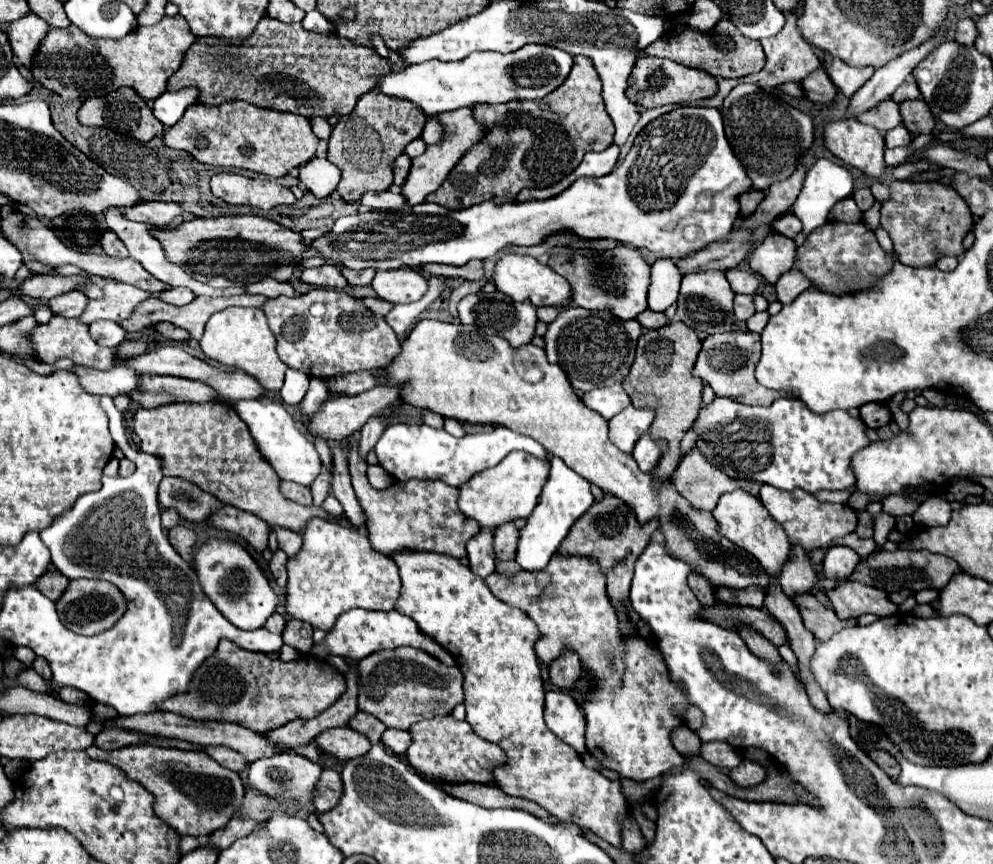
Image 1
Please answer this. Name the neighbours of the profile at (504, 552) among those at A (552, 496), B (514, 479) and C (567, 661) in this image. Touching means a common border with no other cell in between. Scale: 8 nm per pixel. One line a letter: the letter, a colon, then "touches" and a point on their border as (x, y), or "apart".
A: touches (517, 544)
B: touches (502, 524)
C: apart

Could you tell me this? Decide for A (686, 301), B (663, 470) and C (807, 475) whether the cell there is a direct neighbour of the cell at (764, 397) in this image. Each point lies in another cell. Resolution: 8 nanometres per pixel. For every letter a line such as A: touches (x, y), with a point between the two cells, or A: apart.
A: touches (721, 333)
B: touches (695, 363)
C: touches (750, 404)

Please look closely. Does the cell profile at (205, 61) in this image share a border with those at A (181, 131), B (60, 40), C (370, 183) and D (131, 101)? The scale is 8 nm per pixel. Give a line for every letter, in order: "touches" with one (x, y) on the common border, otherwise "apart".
A: touches (256, 105)
B: touches (181, 63)
C: touches (357, 101)
D: apart

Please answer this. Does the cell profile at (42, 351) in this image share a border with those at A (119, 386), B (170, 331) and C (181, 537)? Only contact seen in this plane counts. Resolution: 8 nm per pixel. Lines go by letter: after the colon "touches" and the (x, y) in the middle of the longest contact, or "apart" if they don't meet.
A: touches (94, 368)
B: apart
C: apart

